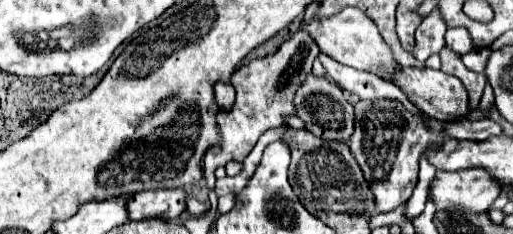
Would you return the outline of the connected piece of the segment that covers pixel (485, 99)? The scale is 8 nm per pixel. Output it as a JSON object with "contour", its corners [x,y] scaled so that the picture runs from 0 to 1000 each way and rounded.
{"contour":[[[949,355],[934,449],[934,466],[943,483],[943,504],[951,504],[951,474],[961,440],[963,397],[959,389],[959,372],[955,372],[955,359]]]}

